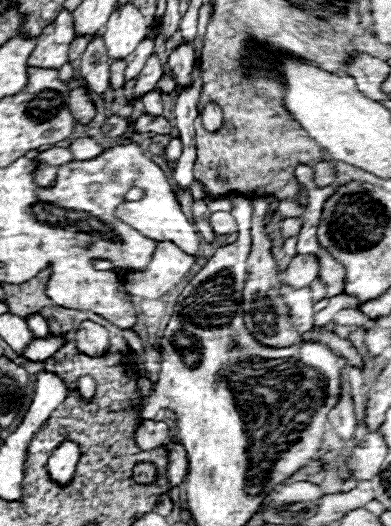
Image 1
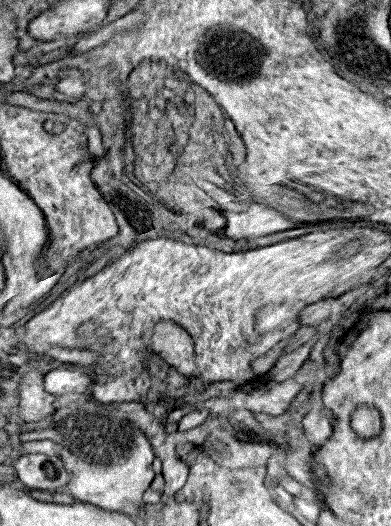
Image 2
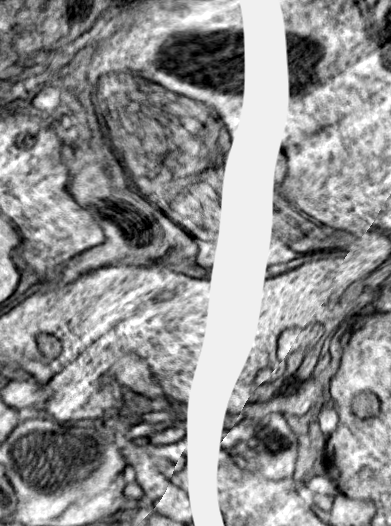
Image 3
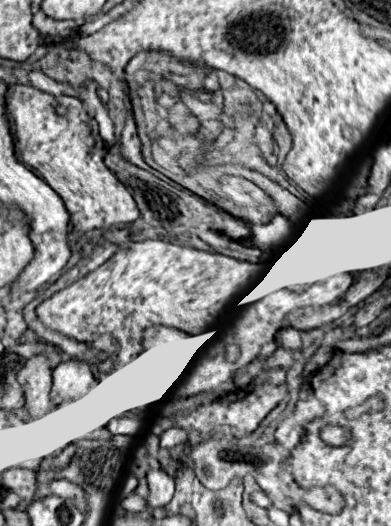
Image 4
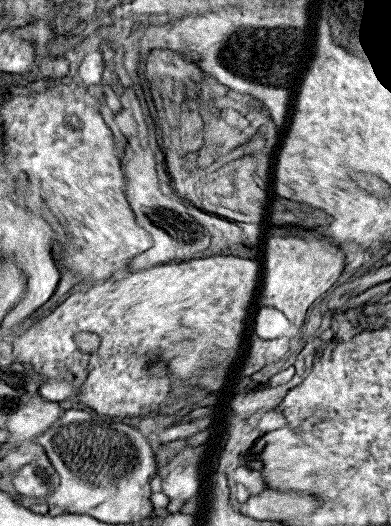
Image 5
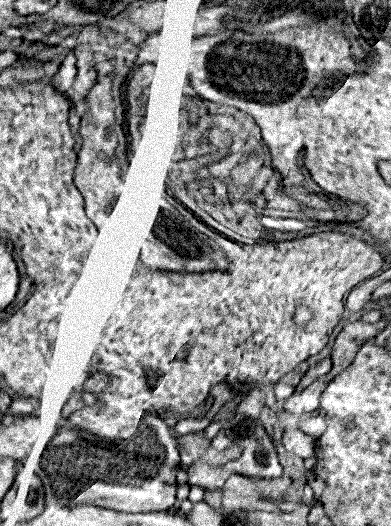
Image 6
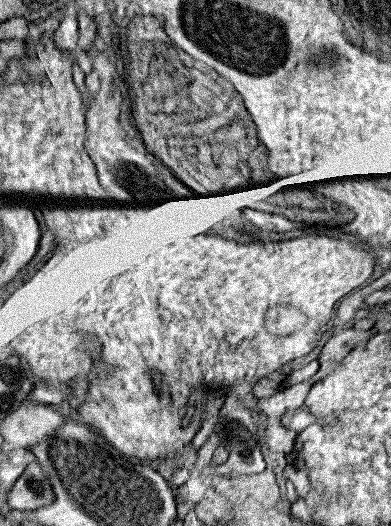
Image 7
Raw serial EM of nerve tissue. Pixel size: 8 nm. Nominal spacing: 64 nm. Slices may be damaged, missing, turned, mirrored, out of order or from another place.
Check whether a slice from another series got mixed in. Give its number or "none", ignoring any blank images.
1

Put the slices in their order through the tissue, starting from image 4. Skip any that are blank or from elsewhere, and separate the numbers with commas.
4, 2, 3, 5, 7, 6

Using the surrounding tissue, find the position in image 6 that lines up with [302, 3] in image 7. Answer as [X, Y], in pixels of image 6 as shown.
[318, 31]

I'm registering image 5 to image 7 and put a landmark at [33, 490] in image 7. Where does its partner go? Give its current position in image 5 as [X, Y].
[41, 476]

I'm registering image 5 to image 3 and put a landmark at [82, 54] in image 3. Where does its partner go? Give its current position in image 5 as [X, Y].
[120, 26]

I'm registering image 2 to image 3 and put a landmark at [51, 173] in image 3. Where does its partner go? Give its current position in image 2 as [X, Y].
[81, 159]

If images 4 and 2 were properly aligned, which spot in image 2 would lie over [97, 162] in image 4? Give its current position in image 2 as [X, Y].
[82, 176]

